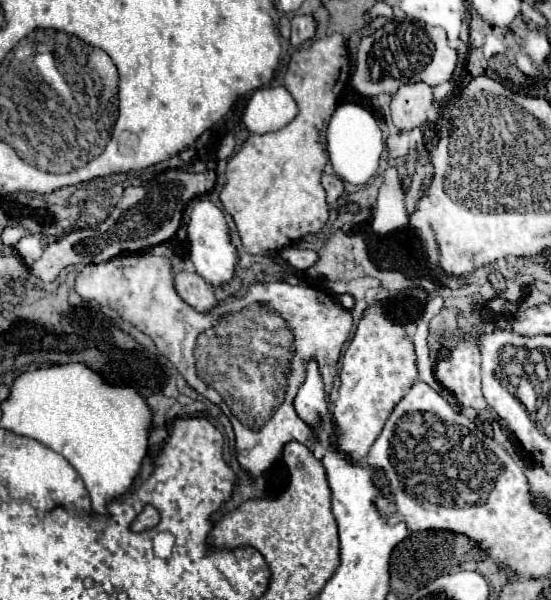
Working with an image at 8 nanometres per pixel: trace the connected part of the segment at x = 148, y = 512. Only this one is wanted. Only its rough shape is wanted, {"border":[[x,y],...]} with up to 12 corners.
{"border":[[146,506],[132,522],[134,532],[158,526],[160,514],[154,506]]}

